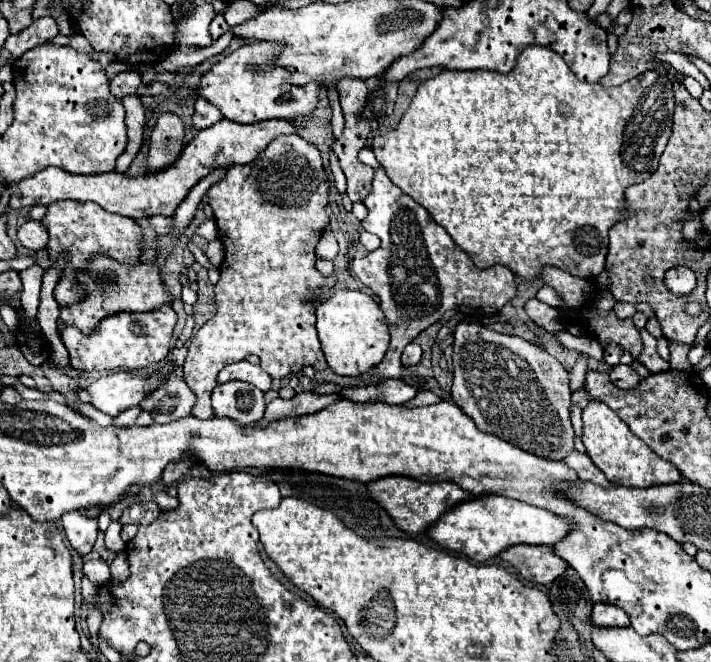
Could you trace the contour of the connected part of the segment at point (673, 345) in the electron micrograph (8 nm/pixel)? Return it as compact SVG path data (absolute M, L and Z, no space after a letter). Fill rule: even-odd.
M669 342L669 350L671 350L671 368L675 370L691 370L691 364L687 360L689 350L693 348L693 344L681 344L681 342Z

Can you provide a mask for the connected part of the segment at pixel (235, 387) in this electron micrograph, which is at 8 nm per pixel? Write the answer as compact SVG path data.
M233 380L215 386L211 400L217 416L227 416L241 424L259 422L265 412L263 392L247 382Z

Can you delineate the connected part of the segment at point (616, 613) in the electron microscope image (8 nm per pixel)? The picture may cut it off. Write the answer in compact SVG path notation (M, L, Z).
M599 602L599 604L593 606L591 622L593 622L595 626L599 626L599 628L613 628L613 626L623 628L623 626L629 624L629 618L627 618L627 614L623 614L621 608L615 608L615 606L611 606L611 604Z

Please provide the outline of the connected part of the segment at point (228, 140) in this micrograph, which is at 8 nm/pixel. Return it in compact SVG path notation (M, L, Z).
M221 120L211 128L203 128L183 150L179 162L175 166L159 172L159 174L145 174L137 178L127 178L125 174L109 172L109 174L95 174L95 176L79 176L65 172L55 166L47 166L33 176L23 178L9 186L11 200L9 206L19 210L23 206L49 206L57 200L77 200L77 202L97 202L107 212L123 214L129 218L143 218L143 216L171 216L181 200L189 194L189 190L211 170L233 164L249 164L257 158L257 154L279 134L295 134L295 124L285 120L263 120L255 124L235 124L231 120Z

